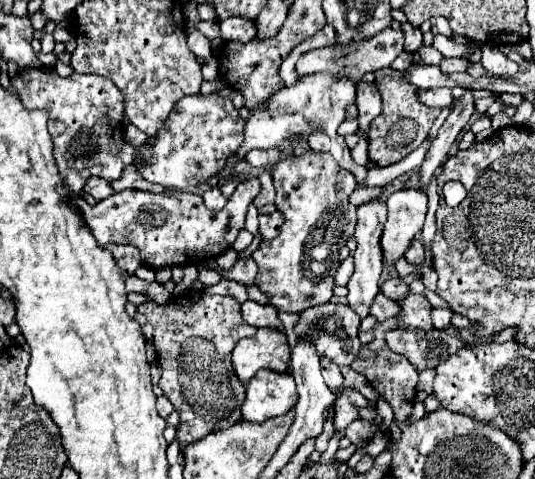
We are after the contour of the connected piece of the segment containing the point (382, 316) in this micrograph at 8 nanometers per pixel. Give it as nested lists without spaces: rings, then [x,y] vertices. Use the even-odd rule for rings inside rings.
[[[379,293],[379,297],[375,297],[375,305],[371,305],[371,315],[377,319],[377,323],[385,323],[387,319],[399,317],[401,313],[401,305],[387,299],[383,293]]]

